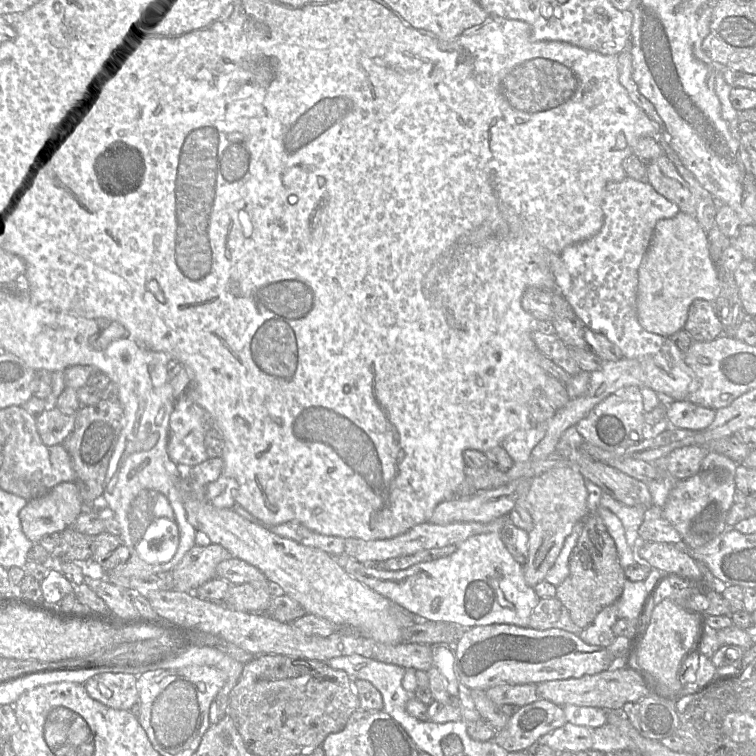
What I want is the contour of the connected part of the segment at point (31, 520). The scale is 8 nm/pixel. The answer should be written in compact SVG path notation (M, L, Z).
M62 482L47 494L28 500L19 519L26 537L33 543L45 535L71 527L84 510L75 482Z

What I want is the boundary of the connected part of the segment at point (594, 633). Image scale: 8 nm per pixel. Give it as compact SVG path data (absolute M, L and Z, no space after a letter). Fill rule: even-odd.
M618 600L603 608L592 623L579 632L579 638L590 645L608 647L616 637L612 628L618 620L617 611Z

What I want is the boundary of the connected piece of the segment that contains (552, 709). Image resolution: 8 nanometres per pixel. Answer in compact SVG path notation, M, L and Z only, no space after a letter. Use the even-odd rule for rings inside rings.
M538 699L519 707L509 717L507 725L496 732L493 740L507 751L534 749L540 737L566 722L563 707Z

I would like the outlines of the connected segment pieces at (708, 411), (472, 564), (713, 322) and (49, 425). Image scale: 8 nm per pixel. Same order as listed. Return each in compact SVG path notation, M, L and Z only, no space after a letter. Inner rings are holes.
M674 400L667 408L667 418L673 426L678 428L701 430L714 421L715 410L688 400Z
M497 532L471 536L453 554L404 570L383 570L346 555L338 560L350 576L413 614L466 629L491 624L529 627L530 615L540 599L525 582L524 567L513 558Z
M695 299L688 311L684 329L694 341L712 341L723 334L723 325L719 320L713 302Z
M56 406L45 409L36 417L37 431L47 446L62 444L72 432L75 414L65 414Z

